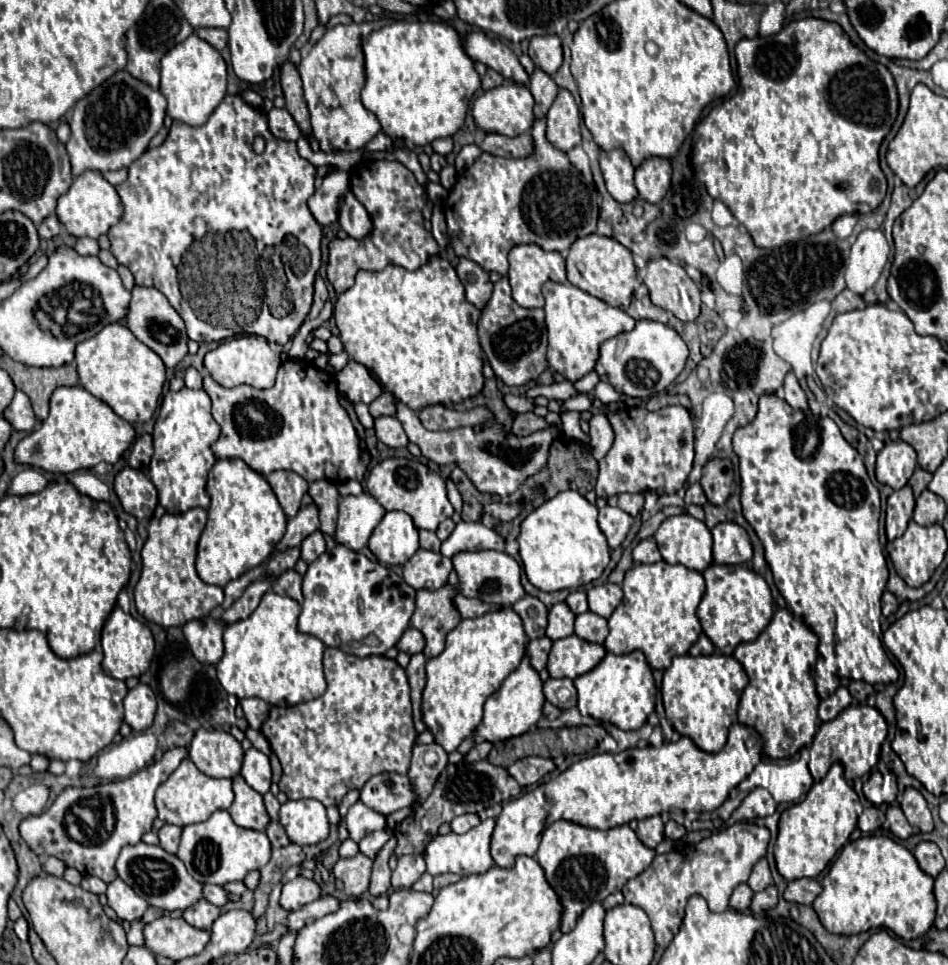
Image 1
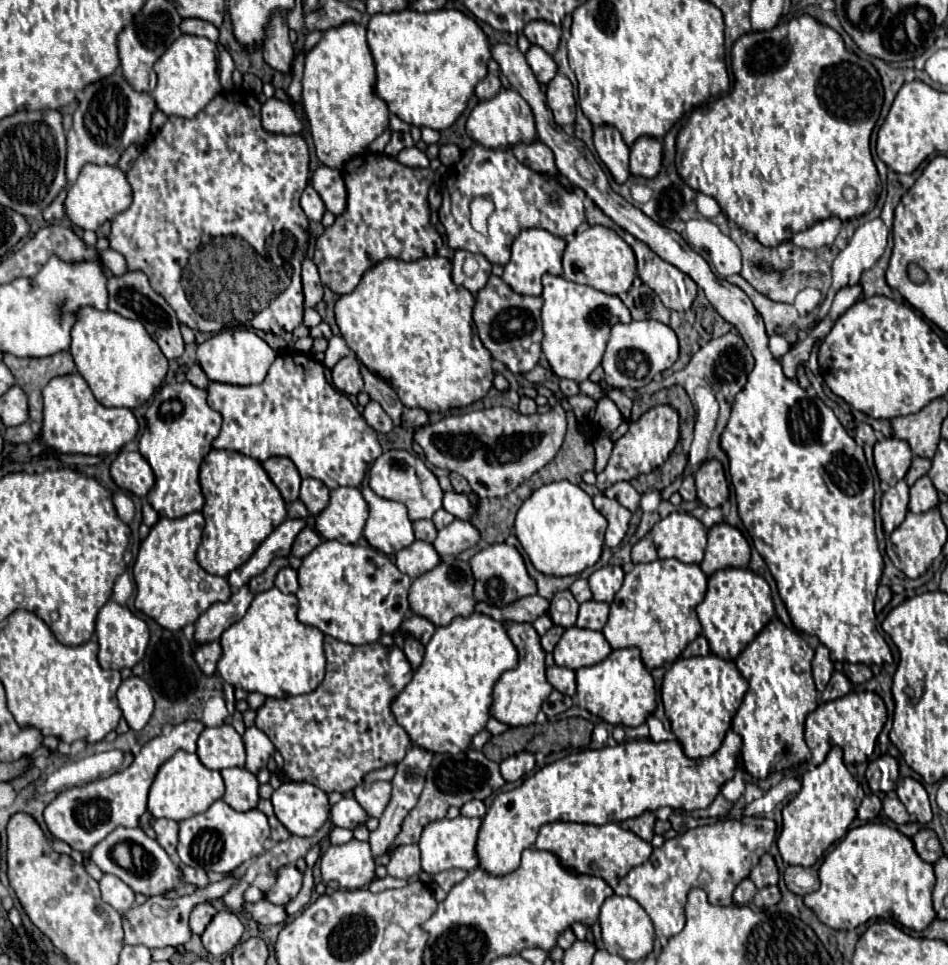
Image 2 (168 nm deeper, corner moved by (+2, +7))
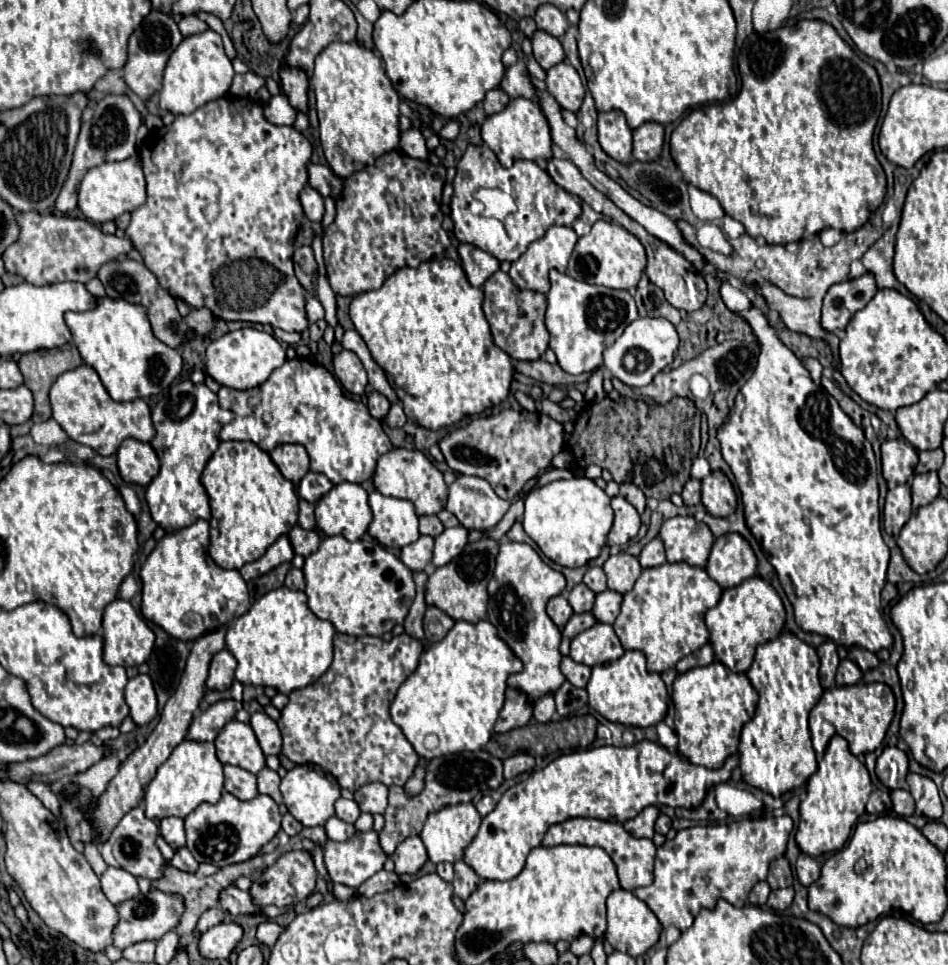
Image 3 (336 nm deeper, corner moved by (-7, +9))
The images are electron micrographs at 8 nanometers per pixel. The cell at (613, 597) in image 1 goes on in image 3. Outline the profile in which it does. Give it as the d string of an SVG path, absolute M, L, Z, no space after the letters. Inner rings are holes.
M618 553L618 555L612 555L604 563L604 573L608 577L608 589L624 595L632 589L632 585L640 577L642 567L636 557L626 555L626 553Z

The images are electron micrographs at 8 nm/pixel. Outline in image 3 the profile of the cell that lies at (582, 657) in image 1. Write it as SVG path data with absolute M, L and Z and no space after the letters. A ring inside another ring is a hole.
M596 623L594 627L576 635L570 643L570 657L576 663L594 667L600 663L610 663L624 655L624 649L612 629L612 625Z

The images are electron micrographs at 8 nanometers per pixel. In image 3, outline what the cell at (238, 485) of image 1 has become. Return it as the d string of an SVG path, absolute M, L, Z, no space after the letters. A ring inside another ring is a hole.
M222 441L202 471L202 485L210 497L210 557L222 569L240 569L264 555L264 551L284 533L296 525L298 495L294 485L282 477L270 455L250 441Z

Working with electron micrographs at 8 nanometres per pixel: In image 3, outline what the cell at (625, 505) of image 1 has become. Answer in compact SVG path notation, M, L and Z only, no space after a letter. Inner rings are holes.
M622 483L620 485L620 495L626 501L630 501L636 507L638 513L644 513L644 509L646 509L646 497L644 497L644 493L634 483Z

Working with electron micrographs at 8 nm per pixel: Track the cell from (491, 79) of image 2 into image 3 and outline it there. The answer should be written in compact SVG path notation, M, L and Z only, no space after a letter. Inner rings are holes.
M500 87L488 91L486 97L484 97L484 109L486 109L486 115L498 113L500 109L504 109L504 105L506 105L508 101L510 101L510 97L508 97L506 91L502 91Z

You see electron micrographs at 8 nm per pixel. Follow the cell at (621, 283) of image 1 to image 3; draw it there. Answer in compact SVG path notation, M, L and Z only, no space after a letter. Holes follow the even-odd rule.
M600 219L592 225L590 233L578 239L566 273L572 279L584 283L604 285L610 289L632 289L638 285L644 269L646 269L646 253L642 243L632 233L628 233L622 225Z

